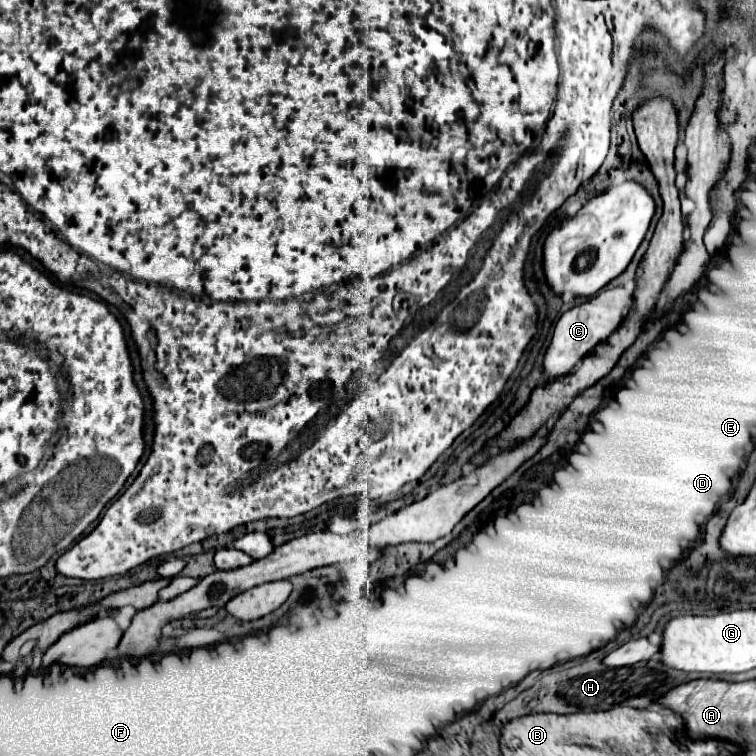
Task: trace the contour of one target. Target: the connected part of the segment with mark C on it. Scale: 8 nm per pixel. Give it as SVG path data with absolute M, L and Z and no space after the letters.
M615 287L615 289L601 289L595 297L589 297L587 301L575 305L573 309L565 311L557 325L555 325L555 333L551 339L551 345L545 353L545 379L553 379L557 375L565 375L567 371L571 371L587 353L593 351L595 345L599 345L601 341L605 341L623 321L625 311L631 303L631 293L625 287Z

